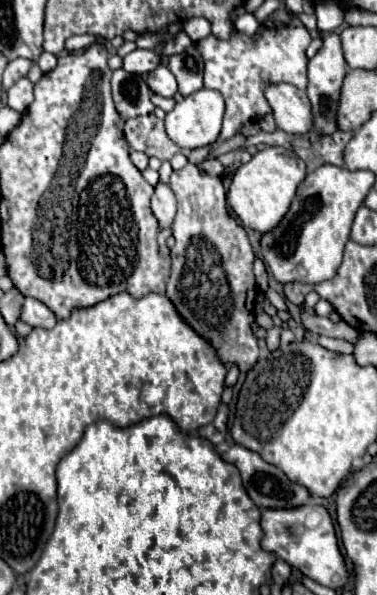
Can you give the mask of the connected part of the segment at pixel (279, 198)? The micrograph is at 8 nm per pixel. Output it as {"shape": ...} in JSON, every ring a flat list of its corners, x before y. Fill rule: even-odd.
{"shape":[[267,146,265,150,259,150,247,164,237,168,227,192,227,204,245,228,265,234,273,230,273,226,277,226,277,222,285,216,297,186,305,177,306,165,301,158,283,146]]}

